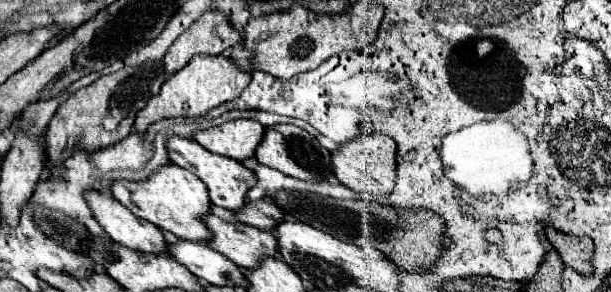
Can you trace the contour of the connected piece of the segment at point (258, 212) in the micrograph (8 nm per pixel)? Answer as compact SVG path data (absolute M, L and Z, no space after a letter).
M247 200L241 210L233 212L233 216L239 222L245 222L249 226L273 230L277 226L277 220L281 220L281 210L273 202L265 202L265 200L251 202L251 200Z

